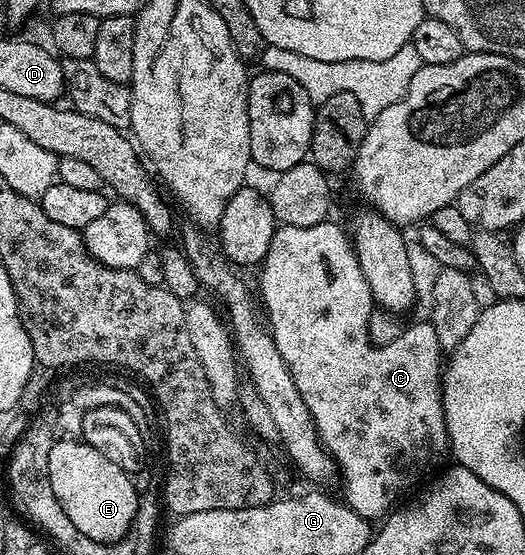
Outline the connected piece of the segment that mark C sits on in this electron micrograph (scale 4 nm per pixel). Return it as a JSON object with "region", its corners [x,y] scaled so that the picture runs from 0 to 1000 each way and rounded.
{"region":[[[621,398],[608,405],[547,405],[545,409],[530,407],[526,420],[516,427],[516,449],[509,449],[509,463],[505,472],[495,476],[493,490],[497,488],[497,539],[493,532],[493,546],[501,555],[503,566],[509,569],[509,595],[518,604],[524,614],[524,629],[531,629],[531,643],[539,643],[539,650],[547,658],[547,665],[554,672],[556,683],[562,686],[562,701],[570,701],[570,715],[577,715],[577,730],[585,730],[585,737],[592,744],[592,759],[600,766],[604,784],[611,791],[611,800],[619,805],[621,813],[634,822],[634,832],[642,836],[642,847],[646,850],[646,865],[657,876],[657,894],[653,894],[653,905],[659,914],[665,914],[676,924],[684,924],[691,933],[705,939],[724,937],[728,932],[741,928],[750,919],[754,899],[762,895],[770,885],[779,885],[792,874],[800,863],[815,865],[819,858],[827,854],[825,847],[846,831],[848,820],[857,818],[855,809],[855,782],[851,780],[851,766],[848,764],[848,753],[844,751],[844,715],[840,714],[840,677],[844,674],[844,629],[836,622],[836,607],[829,607],[829,593],[823,580],[810,578],[794,589],[794,596],[773,595],[766,609],[745,616],[745,622],[730,622],[728,625],[716,625],[701,611],[701,573],[707,571],[707,564],[714,555],[710,537],[707,535],[707,514],[699,514],[699,499],[691,499],[691,485],[684,485],[684,470],[680,468],[680,456],[672,449],[667,425],[648,409],[646,404],[634,402],[636,398]]]}

